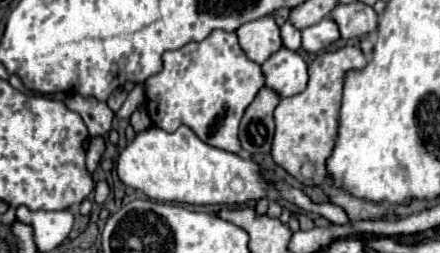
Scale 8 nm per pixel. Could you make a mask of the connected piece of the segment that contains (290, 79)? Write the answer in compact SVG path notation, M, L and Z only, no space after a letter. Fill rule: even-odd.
M281 48L271 54L263 64L261 72L265 76L265 86L277 92L279 98L295 96L307 86L307 64L299 52Z

